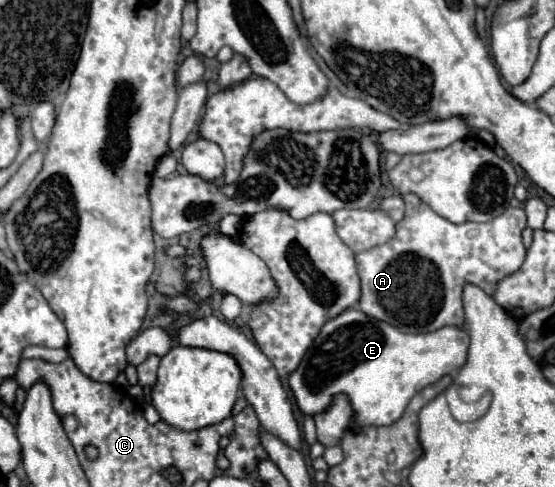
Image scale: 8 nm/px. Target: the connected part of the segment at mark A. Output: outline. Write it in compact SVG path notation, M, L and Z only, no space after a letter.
M414 193L402 195L406 203L404 219L396 223L396 235L390 243L372 247L370 251L356 253L356 267L362 281L362 295L358 301L358 309L366 315L386 321L406 333L426 333L436 331L444 325L464 325L462 311L462 287L466 283L474 283L482 287L486 293L494 293L498 283L518 271L524 263L526 249L522 245L522 231L526 227L526 213L522 207L508 207L500 217L486 223L462 223L456 225L438 213L434 213L424 201Z

